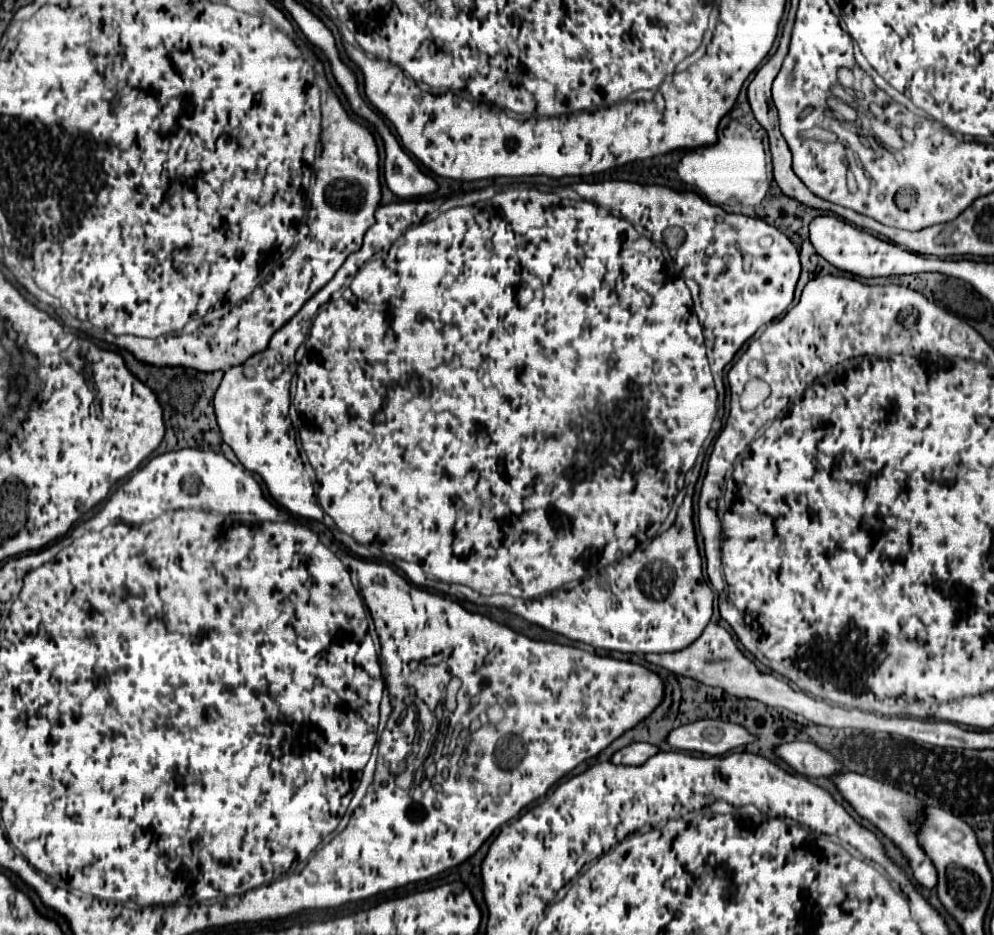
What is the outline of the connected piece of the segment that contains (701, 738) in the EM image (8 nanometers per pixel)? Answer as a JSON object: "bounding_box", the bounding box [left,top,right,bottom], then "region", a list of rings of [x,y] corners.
{"bounding_box":[667,720,757,756],"region":[[[697,720],[675,728],[667,742],[673,748],[721,756],[733,748],[753,744],[757,738],[747,728],[723,720]]]}

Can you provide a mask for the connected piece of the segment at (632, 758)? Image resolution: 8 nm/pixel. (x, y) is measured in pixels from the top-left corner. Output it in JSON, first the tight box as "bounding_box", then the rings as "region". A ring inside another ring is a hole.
{"bounding_box":[611,744,661,766],"region":[[[629,744],[629,746],[625,746],[623,750],[615,752],[615,756],[611,758],[611,762],[637,766],[637,764],[647,762],[653,754],[659,754],[659,752],[661,752],[661,750],[659,750],[657,746],[653,746],[653,744]]]}

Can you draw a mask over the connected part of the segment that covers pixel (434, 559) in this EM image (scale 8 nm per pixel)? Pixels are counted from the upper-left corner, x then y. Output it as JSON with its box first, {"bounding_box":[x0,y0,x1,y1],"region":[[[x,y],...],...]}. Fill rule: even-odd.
{"bounding_box":[213,180,801,654],"region":[[[619,180],[591,184],[579,182],[571,185],[571,188],[585,200],[563,200],[557,194],[541,192],[537,188],[513,188],[495,194],[491,200],[485,202],[451,208],[447,212],[441,212],[437,218],[431,218],[431,214],[439,210],[437,200],[405,200],[381,206],[375,212],[377,222],[367,230],[361,250],[345,260],[335,278],[309,302],[305,302],[305,306],[291,322],[287,322],[277,334],[273,334],[269,346],[263,352],[253,354],[243,364],[233,366],[225,372],[213,400],[215,416],[223,442],[229,444],[239,462],[249,472],[255,472],[263,478],[269,494],[277,504],[297,516],[323,522],[327,528],[331,528],[335,538],[341,540],[357,556],[371,558],[369,548],[363,544],[377,542],[381,552],[393,554],[407,562],[417,562],[425,570],[425,574],[441,582],[463,584],[485,596],[509,594],[513,598],[525,598],[525,620],[571,640],[591,644],[595,648],[639,654],[675,652],[693,644],[709,624],[713,614],[713,590],[704,586],[702,558],[697,550],[691,518],[693,514],[689,514],[689,510],[679,510],[673,526],[669,526],[667,530],[661,530],[661,526],[667,520],[673,500],[683,488],[685,474],[689,468],[693,468],[695,458],[707,434],[711,432],[711,424],[717,414],[718,399],[711,372],[717,374],[716,378],[721,383],[720,373],[733,360],[737,350],[761,326],[787,312],[793,302],[795,284],[801,272],[799,254],[793,242],[781,230],[769,226],[759,218],[727,214],[719,206],[705,202],[693,192],[675,192],[665,186],[641,186],[635,182]],[[677,224],[681,224],[681,230],[685,230],[685,242],[673,250],[673,258],[681,274],[673,270],[673,266],[663,258],[663,252],[655,246],[655,242],[661,242],[663,238],[663,230]],[[637,226],[647,230],[651,240],[645,234],[637,234]],[[681,276],[693,278],[699,284],[700,301],[693,308],[691,292]],[[343,286],[345,290],[341,292],[341,296],[333,298],[333,294]],[[645,294],[645,300],[649,300],[651,308],[631,308],[641,306],[637,298],[643,298]],[[307,332],[307,354],[297,364],[295,354]],[[296,365],[297,392],[293,398],[293,406],[297,410],[295,428],[305,452],[299,450],[295,442],[293,422],[289,422],[289,382]]]}

